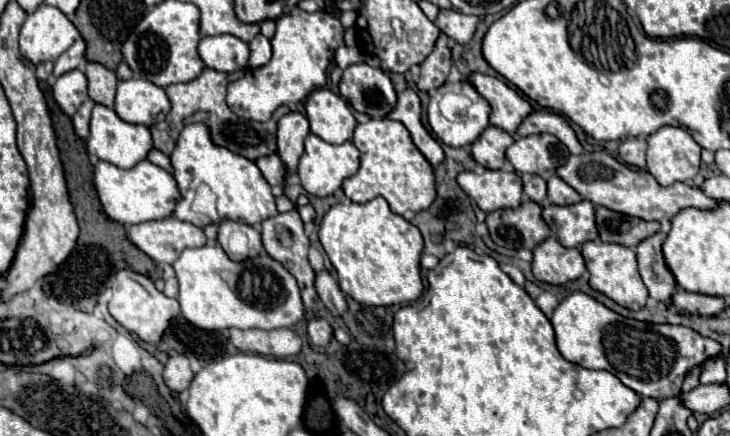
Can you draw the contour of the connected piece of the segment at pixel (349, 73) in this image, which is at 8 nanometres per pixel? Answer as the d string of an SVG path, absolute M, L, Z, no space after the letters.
M368 63L350 65L340 79L340 93L360 113L384 117L396 103L396 91L390 77Z

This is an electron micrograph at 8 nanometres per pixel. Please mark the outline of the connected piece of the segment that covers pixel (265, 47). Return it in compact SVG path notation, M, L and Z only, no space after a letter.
M256 35L250 41L250 67L254 69L260 65L266 65L270 61L270 55L272 55L270 41L264 35Z

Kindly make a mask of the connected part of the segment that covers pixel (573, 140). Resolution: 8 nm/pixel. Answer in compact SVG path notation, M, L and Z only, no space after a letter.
M550 111L532 113L530 117L524 119L516 137L524 137L524 135L532 135L532 133L552 133L570 149L570 153L574 153L574 155L582 153L582 145L574 133L574 129L558 113L550 113Z

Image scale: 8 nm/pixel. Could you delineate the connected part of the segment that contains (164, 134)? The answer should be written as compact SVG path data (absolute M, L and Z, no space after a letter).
M204 69L200 77L188 83L176 83L166 87L166 95L172 103L172 109L168 117L160 123L154 123L150 127L152 137L154 137L154 147L166 155L170 155L176 147L176 139L180 131L188 123L206 123L206 127L212 131L212 143L230 149L232 153L238 153L250 161L256 161L260 157L276 153L276 123L284 113L274 113L274 121L268 121L268 129L250 129L246 121L236 117L228 105L226 105L226 87L232 81L232 75L220 73L214 69Z

